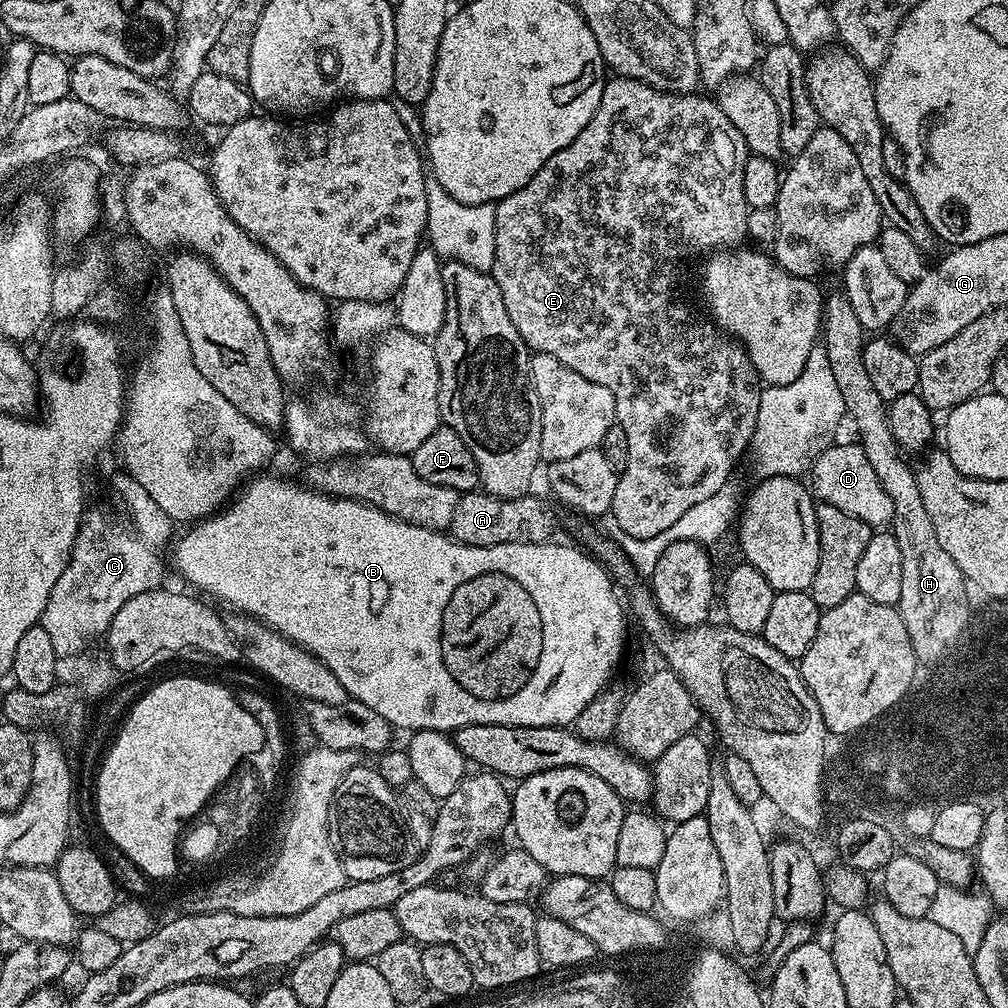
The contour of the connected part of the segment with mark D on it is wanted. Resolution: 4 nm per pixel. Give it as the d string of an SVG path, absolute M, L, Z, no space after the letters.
M859 443L836 444L824 453L819 453L811 465L811 476L810 491L819 503L838 506L838 510L850 514L850 518L866 522L873 530L891 525L894 505L890 502L890 494L882 490L882 482L878 482L878 474L874 474Z

